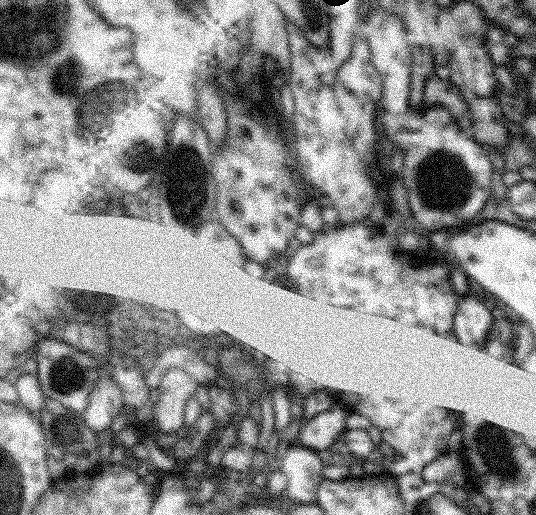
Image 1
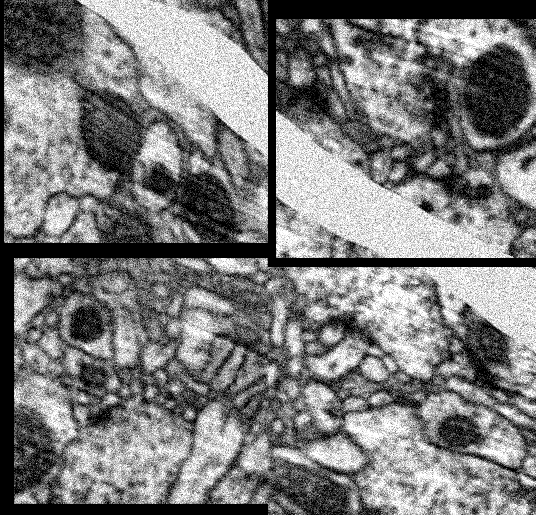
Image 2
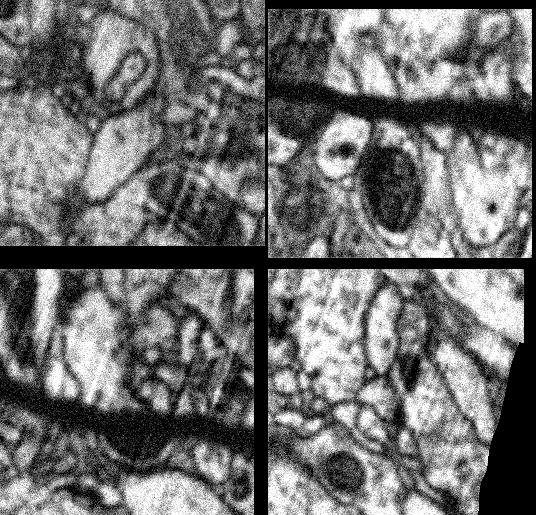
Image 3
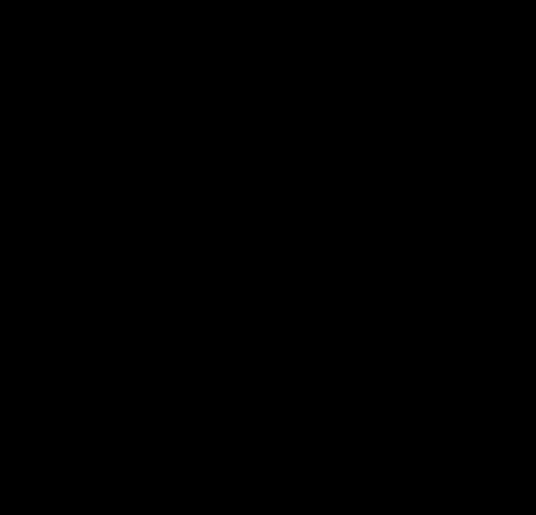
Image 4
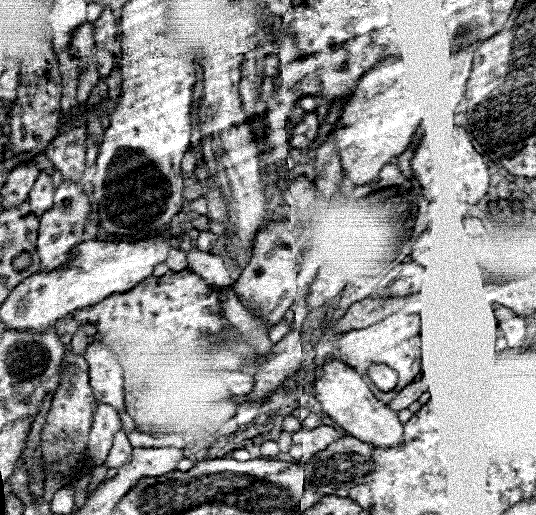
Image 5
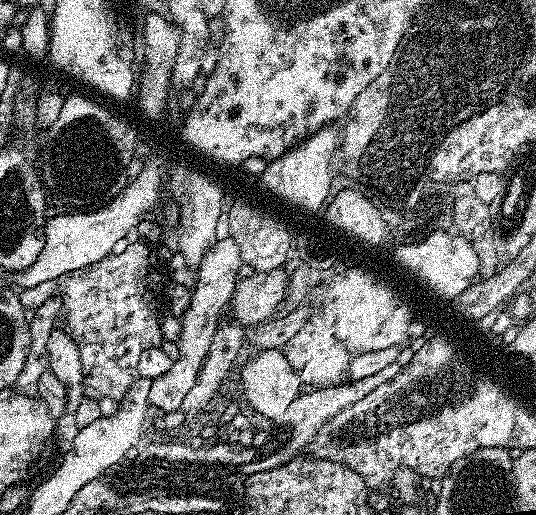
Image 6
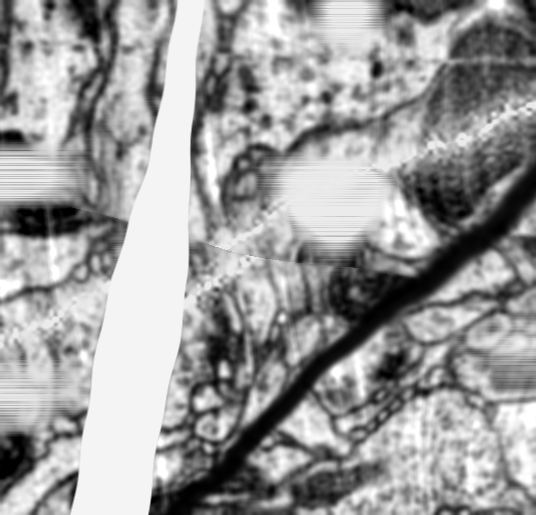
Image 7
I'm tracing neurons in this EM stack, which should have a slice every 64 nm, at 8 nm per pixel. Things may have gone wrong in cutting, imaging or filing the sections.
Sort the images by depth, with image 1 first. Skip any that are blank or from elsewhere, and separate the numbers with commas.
1, 2, 3, 5, 7, 6

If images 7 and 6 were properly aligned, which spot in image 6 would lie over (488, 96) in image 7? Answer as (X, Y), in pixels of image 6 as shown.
(443, 61)

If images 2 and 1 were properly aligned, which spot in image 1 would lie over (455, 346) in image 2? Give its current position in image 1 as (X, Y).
(453, 442)

